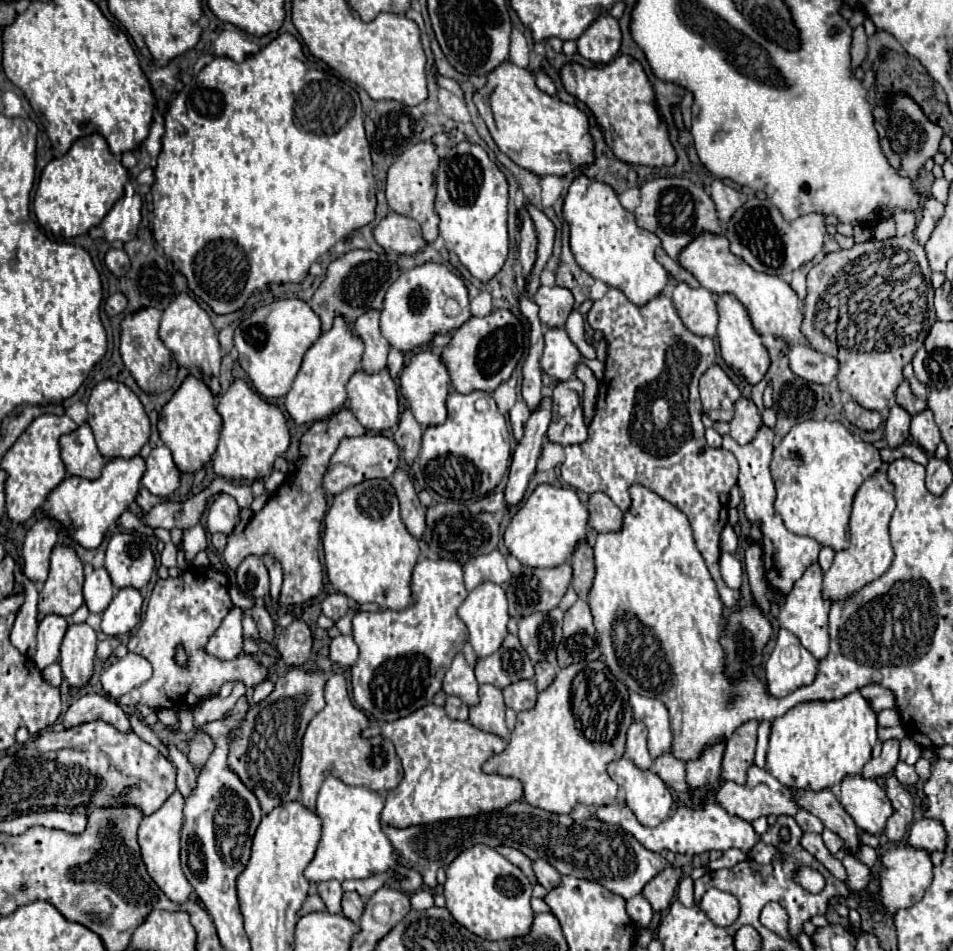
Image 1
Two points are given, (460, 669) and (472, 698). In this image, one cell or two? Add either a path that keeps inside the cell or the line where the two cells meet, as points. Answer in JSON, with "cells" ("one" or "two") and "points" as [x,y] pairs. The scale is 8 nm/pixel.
{"cells":"one","points":[[465,679],[468,690]]}

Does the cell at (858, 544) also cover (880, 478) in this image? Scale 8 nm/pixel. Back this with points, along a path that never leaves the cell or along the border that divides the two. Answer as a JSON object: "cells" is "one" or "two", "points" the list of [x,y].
{"cells":"one","points":[[859,541],[877,507],[874,497]]}

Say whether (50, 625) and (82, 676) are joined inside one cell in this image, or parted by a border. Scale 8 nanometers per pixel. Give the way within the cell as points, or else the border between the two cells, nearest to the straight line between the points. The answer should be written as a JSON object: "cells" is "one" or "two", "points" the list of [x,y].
{"cells":"two","points":[[58,663],[58,661],[60,660],[60,647],[63,638],[67,633],[67,628],[70,626],[70,623]]}

